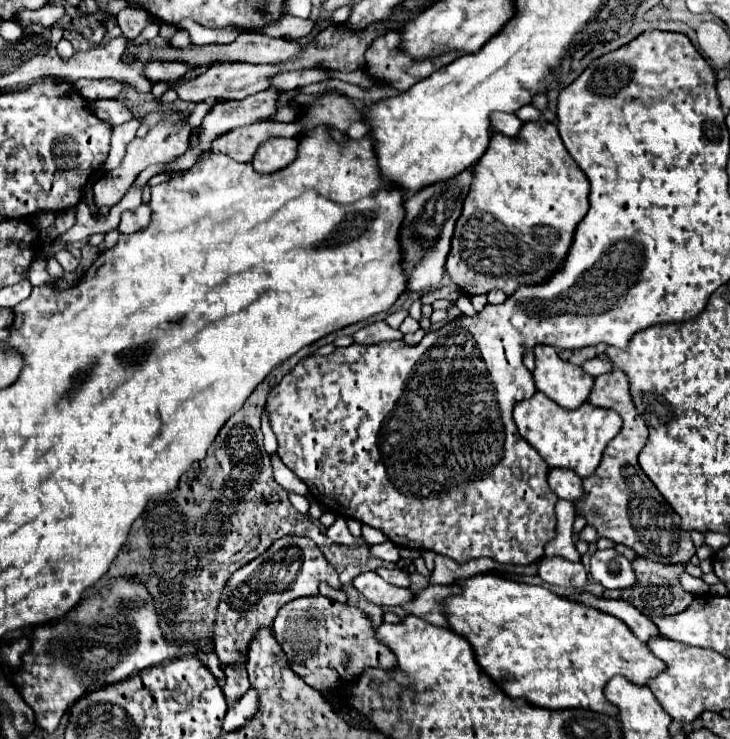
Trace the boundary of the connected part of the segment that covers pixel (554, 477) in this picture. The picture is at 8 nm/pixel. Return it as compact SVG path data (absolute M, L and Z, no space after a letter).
M551 468L549 470L549 484L551 490L569 502L577 502L583 498L583 484L581 484L581 476L577 476L571 470L565 468Z

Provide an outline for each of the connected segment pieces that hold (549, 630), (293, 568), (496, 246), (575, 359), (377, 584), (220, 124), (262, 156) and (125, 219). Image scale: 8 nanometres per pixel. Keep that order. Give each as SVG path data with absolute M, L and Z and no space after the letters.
M481 574L463 578L463 594L443 602L451 630L465 636L473 650L479 666L499 684L507 696L525 698L527 702L561 710L561 708L583 708L609 716L617 716L617 708L607 702L603 688L613 676L625 676L633 684L645 686L649 678L659 676L667 666L659 660L647 644L631 634L631 630L615 616L607 616L595 608L583 608L573 600L561 598L547 588L515 582L497 574Z
M283 536L275 540L275 544L267 552L239 568L227 580L215 612L213 640L221 664L227 666L231 662L245 660L251 640L261 628L273 626L279 608L295 598L315 596L319 592L319 582L341 588L339 574L335 574L335 568L327 562L327 558L323 558L319 546L315 546L313 540L299 536Z
M539 120L539 122L527 122L523 124L521 132L517 138L509 138L501 132L493 134L491 138L491 144L487 148L487 152L481 156L481 160L475 164L475 184L471 184L471 192L467 196L467 204L463 204L463 214L461 218L457 220L457 226L455 226L455 236L453 236L453 242L451 242L451 252L447 256L447 264L445 264L445 270L447 274L451 276L451 280L461 288L463 294L467 296L475 296L475 294L489 294L491 290L503 290L507 296L513 296L515 290L519 286L535 286L535 284L543 284L545 280L549 280L565 262L567 254L569 254L569 248L573 244L573 234L575 234L575 228L577 224L585 218L587 210L589 210L589 180L587 176L581 172L581 168L575 164L575 160L569 156L569 152L565 150L563 146L563 140L559 136L559 130L555 124L547 122L547 120Z
M593 346L591 348L577 348L577 350L561 350L559 354L561 354L561 358L565 362L571 362L571 364L583 364L583 362L587 362L587 360L597 356Z
M365 572L359 574L353 580L353 586L373 604L387 604L387 606L397 606L401 602L411 602L413 592L409 588L399 588L389 582L385 582L379 574L375 572Z
M271 86L271 88L267 88L267 90L259 92L259 94L247 96L247 98L243 98L243 100L229 100L227 104L215 104L213 110L211 110L211 114L207 114L207 116L203 118L203 124L201 124L201 130L199 130L199 136L197 136L197 146L195 146L195 148L189 146L189 148L185 150L185 154L177 156L171 164L167 164L165 174L177 174L177 172L189 170L189 168L199 160L199 156L211 148L211 144L213 144L219 136L231 132L233 128L237 128L237 126L249 126L249 124L255 124L255 122L261 122L261 120L269 120L269 118L277 112L277 98L279 98L279 90Z
M267 138L253 156L253 168L261 174L271 174L285 168L295 160L297 140L295 138Z
M141 204L135 210L127 210L121 214L121 224L119 224L119 232L121 234L133 234L143 230L151 220L151 208L147 204Z

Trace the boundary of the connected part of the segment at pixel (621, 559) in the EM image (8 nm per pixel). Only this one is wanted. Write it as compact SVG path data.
M615 548L597 550L591 556L591 576L603 588L631 588L635 584L635 572L631 562Z

